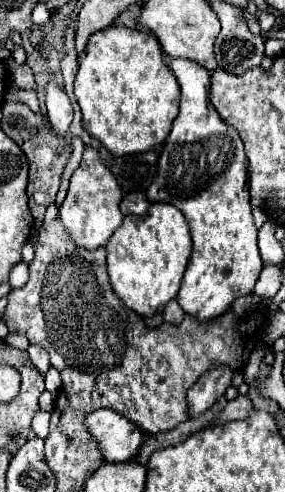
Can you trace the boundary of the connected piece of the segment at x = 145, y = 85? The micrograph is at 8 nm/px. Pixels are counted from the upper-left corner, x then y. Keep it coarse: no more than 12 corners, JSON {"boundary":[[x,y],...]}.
{"boundary":[[156,37],[88,39],[74,93],[114,155],[164,143],[178,81]]}

